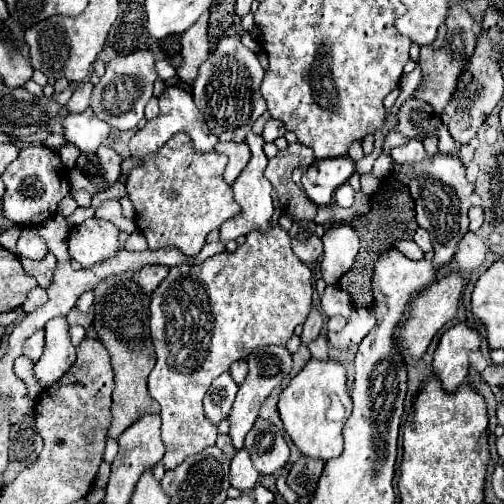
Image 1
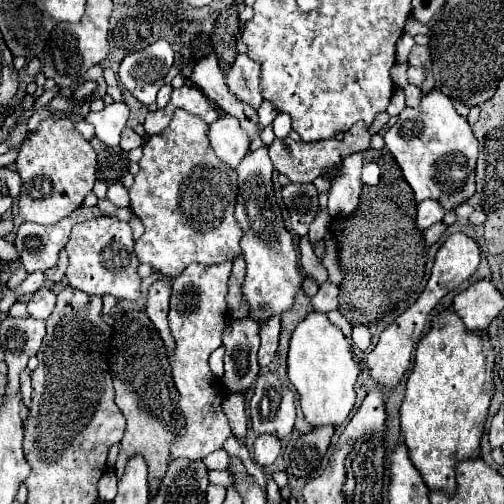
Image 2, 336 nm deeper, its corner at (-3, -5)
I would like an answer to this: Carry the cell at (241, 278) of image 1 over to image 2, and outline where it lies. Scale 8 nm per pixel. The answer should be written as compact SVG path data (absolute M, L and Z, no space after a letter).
M226 260L222 264L212 264L212 266L190 264L178 278L174 278L174 284L172 284L168 326L170 326L170 332L176 340L176 348L172 352L170 366L172 366L174 384L180 392L178 406L180 406L184 420L186 420L186 428L182 434L174 436L172 446L170 446L170 456L172 458L186 456L192 460L202 460L208 454L220 450L222 446L226 452L228 452L228 448L234 448L236 450L234 454L238 454L240 460L244 460L248 472L252 472L252 476L264 488L266 476L262 474L262 468L256 466L248 448L240 448L236 438L232 438L232 430L230 430L228 418L222 408L222 402L226 398L226 390L212 376L212 372L208 368L208 356L216 348L222 346L222 332L230 320L228 306L226 306L230 272L232 272L232 260Z

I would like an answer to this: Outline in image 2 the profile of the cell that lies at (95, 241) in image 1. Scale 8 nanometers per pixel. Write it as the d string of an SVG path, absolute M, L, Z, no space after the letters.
M110 216L84 220L72 228L70 240L64 248L70 258L66 280L72 288L86 294L110 294L114 298L136 300L140 296L140 276L136 272L138 258L134 254L132 230L126 222Z

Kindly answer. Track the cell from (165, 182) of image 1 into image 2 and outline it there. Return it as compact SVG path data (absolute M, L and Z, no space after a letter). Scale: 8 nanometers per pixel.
M176 110L168 130L158 136L150 136L144 144L144 156L140 158L140 172L134 176L130 188L130 208L142 220L146 232L136 240L136 256L140 262L150 264L156 272L162 272L170 278L180 276L190 264L218 264L228 258L238 256L242 230L234 218L236 204L236 170L224 166L208 142L208 124L184 110Z

